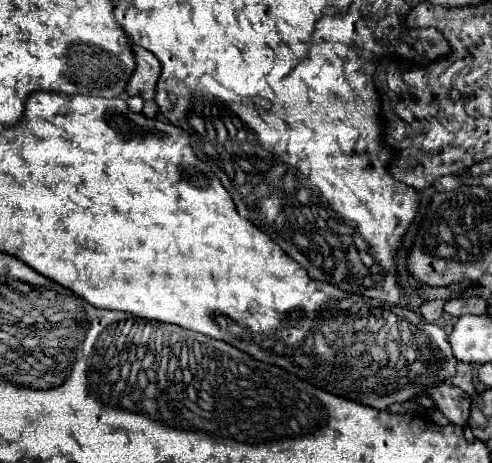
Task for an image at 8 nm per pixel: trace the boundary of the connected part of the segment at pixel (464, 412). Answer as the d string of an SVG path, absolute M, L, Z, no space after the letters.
M442 384L442 388L434 388L434 392L430 392L430 398L452 424L460 426L462 430L468 426L472 400L464 390L452 384Z

